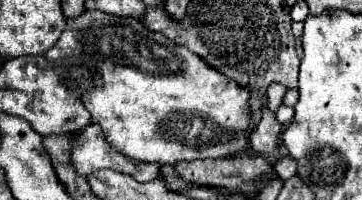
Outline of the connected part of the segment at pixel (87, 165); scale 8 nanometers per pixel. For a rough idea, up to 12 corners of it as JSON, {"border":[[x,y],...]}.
{"border":[[100,127],[74,139],[70,161],[80,175],[114,169],[136,181],[158,177],[158,163],[116,151]]}

